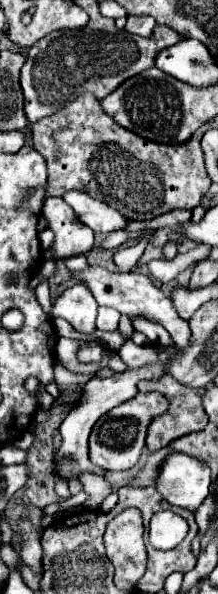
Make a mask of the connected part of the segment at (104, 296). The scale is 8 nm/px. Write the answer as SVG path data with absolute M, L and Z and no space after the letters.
M90 267L88 271L83 272L70 272L70 276L79 281L84 281L94 293L98 291L98 299L96 299L98 305L114 307L122 315L128 315L130 319L132 317L152 319L152 321L160 323L172 335L172 339L174 339L178 349L188 349L190 347L192 331L190 331L188 321L184 321L178 315L178 311L172 305L172 299L160 287L156 287L150 277L146 277L142 273L134 273L134 271L128 271L128 273L110 273L110 271L102 269L102 267Z

